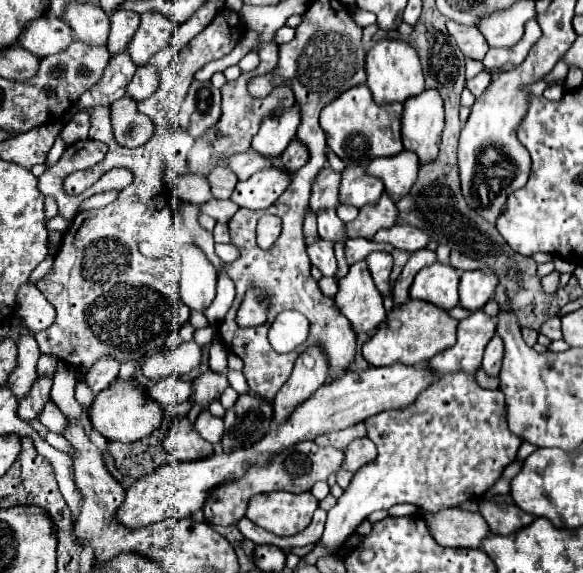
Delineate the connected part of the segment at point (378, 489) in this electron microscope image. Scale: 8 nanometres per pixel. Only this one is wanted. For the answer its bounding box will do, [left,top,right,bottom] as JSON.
[315,374,521,554]

